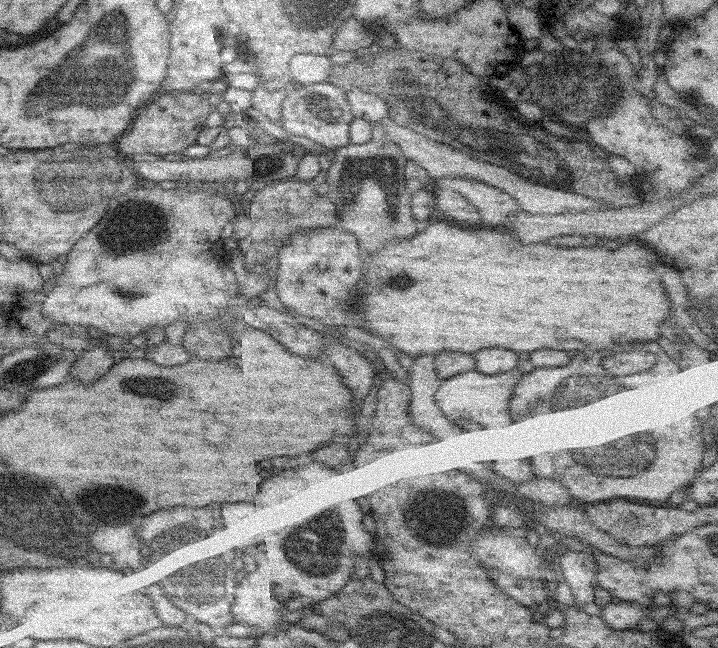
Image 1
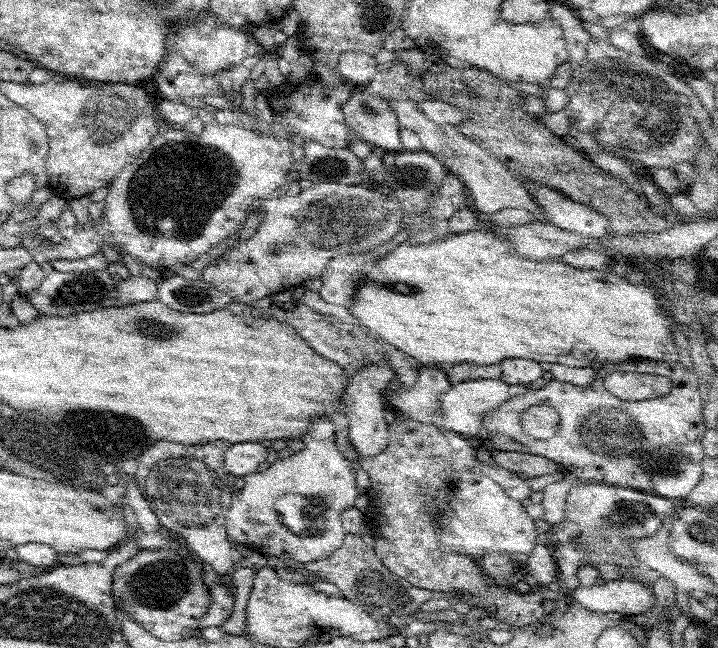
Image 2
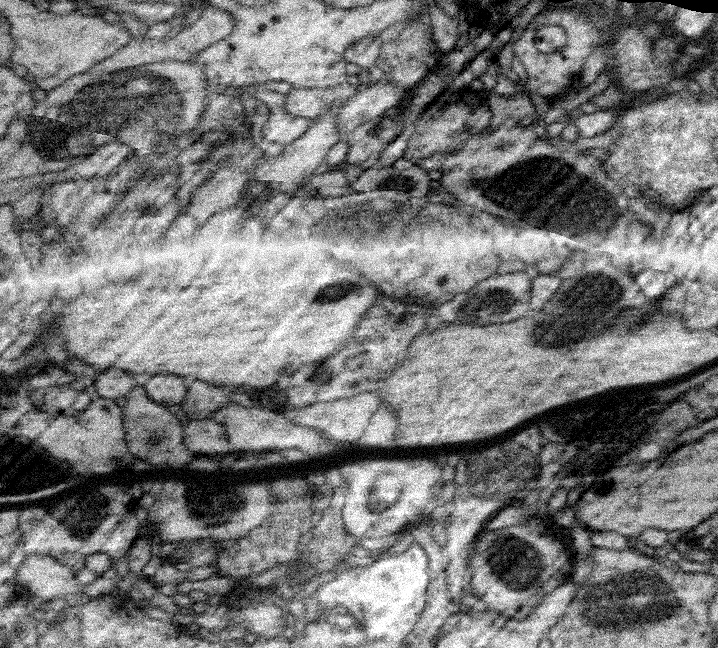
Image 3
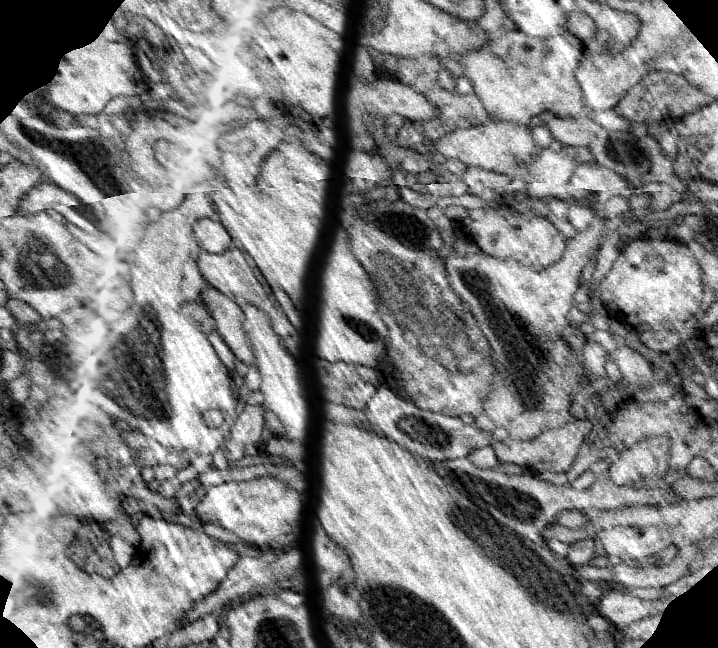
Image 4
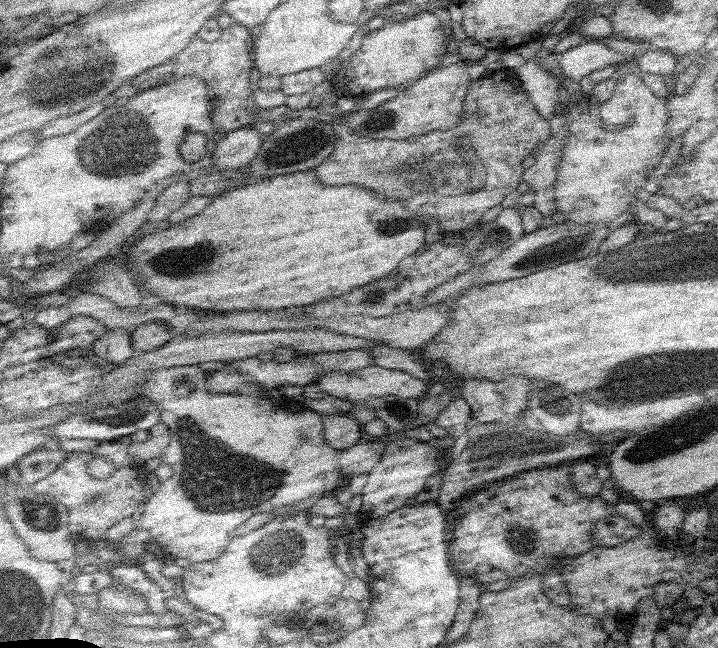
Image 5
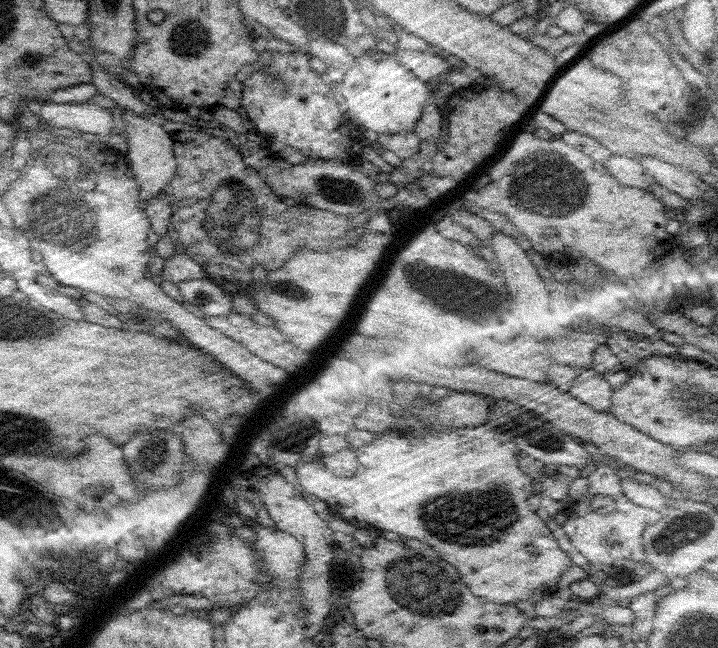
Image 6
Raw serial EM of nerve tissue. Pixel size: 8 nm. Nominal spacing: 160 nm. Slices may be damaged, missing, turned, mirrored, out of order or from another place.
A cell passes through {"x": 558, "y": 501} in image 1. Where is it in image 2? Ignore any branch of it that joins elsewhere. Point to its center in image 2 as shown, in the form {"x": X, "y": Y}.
{"x": 528, "y": 465}

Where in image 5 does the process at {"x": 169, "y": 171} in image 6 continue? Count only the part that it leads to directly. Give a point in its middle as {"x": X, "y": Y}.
{"x": 542, "y": 88}

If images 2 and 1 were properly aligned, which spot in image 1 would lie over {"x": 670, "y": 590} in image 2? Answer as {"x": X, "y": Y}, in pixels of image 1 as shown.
{"x": 686, "y": 603}

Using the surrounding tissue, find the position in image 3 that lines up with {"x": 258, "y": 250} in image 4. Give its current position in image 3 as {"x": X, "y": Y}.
{"x": 199, "y": 367}

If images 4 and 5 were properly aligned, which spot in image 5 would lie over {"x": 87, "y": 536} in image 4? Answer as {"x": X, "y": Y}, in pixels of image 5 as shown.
{"x": 321, "y": 613}

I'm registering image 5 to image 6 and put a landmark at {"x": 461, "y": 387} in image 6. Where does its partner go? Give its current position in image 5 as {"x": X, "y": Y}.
{"x": 230, "y": 356}

